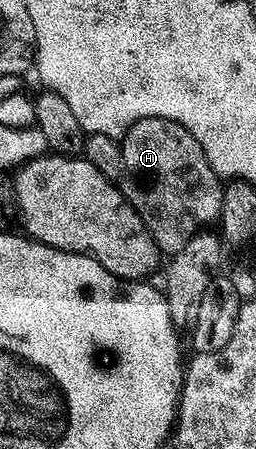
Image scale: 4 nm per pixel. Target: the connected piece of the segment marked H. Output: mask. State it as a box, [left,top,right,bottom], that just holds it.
[120,117,223,257]

